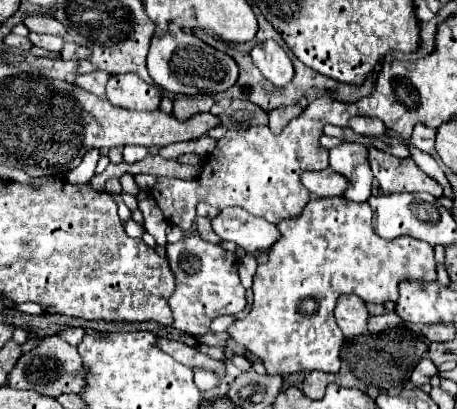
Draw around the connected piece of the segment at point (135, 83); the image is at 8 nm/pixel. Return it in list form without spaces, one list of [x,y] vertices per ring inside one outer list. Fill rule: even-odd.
[[[134,74],[110,76],[106,84],[106,98],[114,106],[128,110],[156,110],[160,104],[158,88]]]

